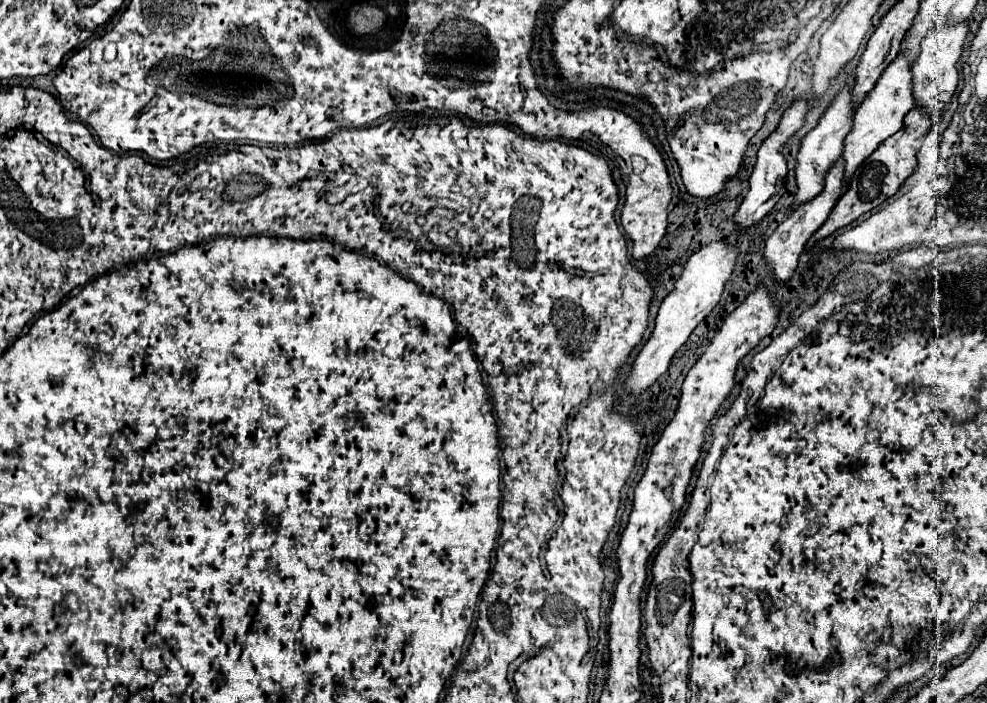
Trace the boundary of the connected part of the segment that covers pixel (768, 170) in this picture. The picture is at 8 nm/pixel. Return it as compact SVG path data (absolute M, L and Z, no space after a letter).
M799 99L795 101L783 115L781 119L781 125L779 129L765 139L765 143L761 145L759 149L759 155L757 155L757 163L753 167L753 173L749 177L749 193L743 197L743 203L739 205L737 213L735 213L735 225L739 231L747 231L749 227L757 225L771 209L773 205L777 203L777 199L785 193L785 175L787 175L787 163L785 163L785 157L783 157L783 145L789 141L791 135L797 133L797 129L805 123L805 115L809 111L809 103L805 99Z

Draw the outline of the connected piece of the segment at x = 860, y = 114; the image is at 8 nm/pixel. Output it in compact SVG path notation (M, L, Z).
M897 55L897 59L889 65L889 71L885 71L885 75L881 75L881 79L877 81L877 87L869 93L869 99L865 99L865 103L861 103L861 107L855 113L853 119L853 127L849 131L849 135L845 137L845 147L843 147L843 159L845 159L845 177L843 177L843 193L849 187L849 181L853 177L853 173L857 171L859 165L863 165L867 161L867 157L893 133L897 133L903 127L903 119L905 115L913 109L913 83L911 83L913 75L909 71L909 67L905 67L905 59L901 59L901 55Z

